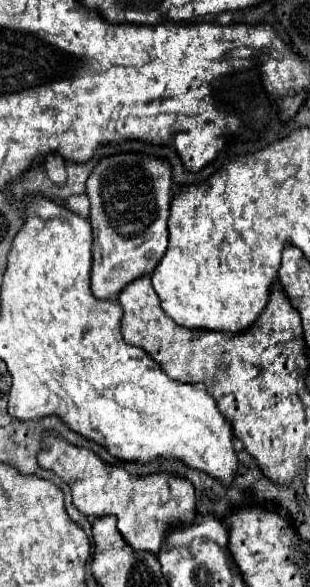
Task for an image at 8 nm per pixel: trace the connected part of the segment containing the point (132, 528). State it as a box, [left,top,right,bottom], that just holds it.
[38,435,196,553]

